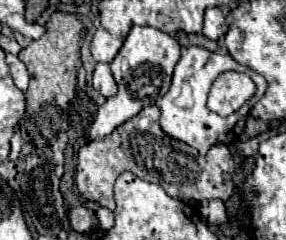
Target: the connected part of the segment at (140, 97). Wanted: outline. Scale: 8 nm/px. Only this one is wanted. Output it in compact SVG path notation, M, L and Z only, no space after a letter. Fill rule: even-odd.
M131 27L129 37L125 39L123 47L119 49L117 57L111 63L113 77L119 85L119 93L111 99L107 99L101 107L88 129L89 140L101 140L105 135L109 135L113 129L135 117L145 105L157 103L169 89L171 85L171 75L181 57L181 45L177 43L175 37L155 29L155 27Z

